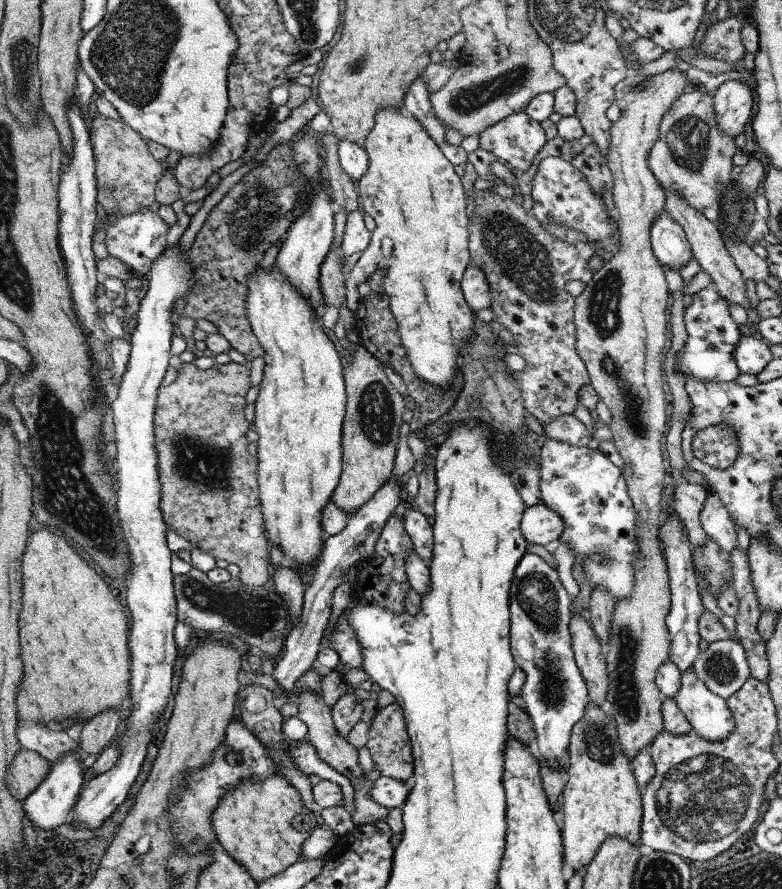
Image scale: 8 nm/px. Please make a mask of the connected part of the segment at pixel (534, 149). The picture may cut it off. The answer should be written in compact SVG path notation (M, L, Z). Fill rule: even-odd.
M520 111L486 128L480 134L480 148L487 150L491 159L497 159L518 170L528 170L536 155L545 147L548 140L541 123L534 120L526 111Z

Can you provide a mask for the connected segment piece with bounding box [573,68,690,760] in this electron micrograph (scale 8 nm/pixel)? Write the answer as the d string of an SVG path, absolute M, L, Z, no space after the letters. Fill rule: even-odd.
M668 69L654 76L640 73L623 78L615 86L615 102L622 116L612 123L611 143L607 154L607 165L613 176L613 206L619 234L619 249L612 258L594 273L580 295L575 297L574 324L576 325L576 348L578 356L587 368L590 384L596 390L600 400L605 402L611 412L613 443L620 458L624 460L623 475L627 493L636 511L635 539L638 550L635 552L633 566L633 585L630 596L619 598L611 616L609 639L604 653L609 678L609 711L619 734L624 754L628 760L644 747L650 746L663 728L663 698L655 678L660 665L669 659L669 630L667 616L671 609L671 586L665 556L660 549L659 528L662 481L665 467L662 458L662 436L667 430L666 394L662 389L664 372L662 370L662 350L669 336L666 328L666 302L668 302L668 283L664 269L658 262L651 247L650 231L655 220L664 212L665 192L656 180L648 164L649 152L660 136L660 123L670 110L672 103L686 90L688 78L680 69Z

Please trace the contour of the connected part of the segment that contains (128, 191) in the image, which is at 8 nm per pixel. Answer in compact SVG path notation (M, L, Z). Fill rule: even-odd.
M102 115L92 120L91 143L96 163L97 202L103 206L106 214L111 215L132 214L152 206L156 201L158 181L166 172L162 163L152 156L142 136L126 123Z

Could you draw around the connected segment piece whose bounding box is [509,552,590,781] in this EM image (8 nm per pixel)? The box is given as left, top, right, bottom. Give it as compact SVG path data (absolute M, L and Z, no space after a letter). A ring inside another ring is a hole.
M526 553L518 563L516 570L514 571L514 580L512 581L512 586L510 587L510 600L509 600L509 611L511 614L511 631L510 631L510 646L511 653L514 657L515 663L518 667L522 668L526 674L526 681L521 687L520 696L522 704L525 706L526 712L531 718L533 728L536 733L537 746L539 747L539 753L543 759L542 765L548 766L552 771L560 771L561 773L566 773L563 776L563 779L566 781L569 778L567 768L569 767L569 740L571 737L571 730L574 728L574 725L584 716L584 709L589 702L589 696L587 691L587 684L583 679L583 676L580 674L580 669L575 663L574 651L572 650L571 643L571 634L569 631L569 622L571 619L571 600L570 595L558 578L558 571L555 568L552 568L543 558L535 555L534 553Z

